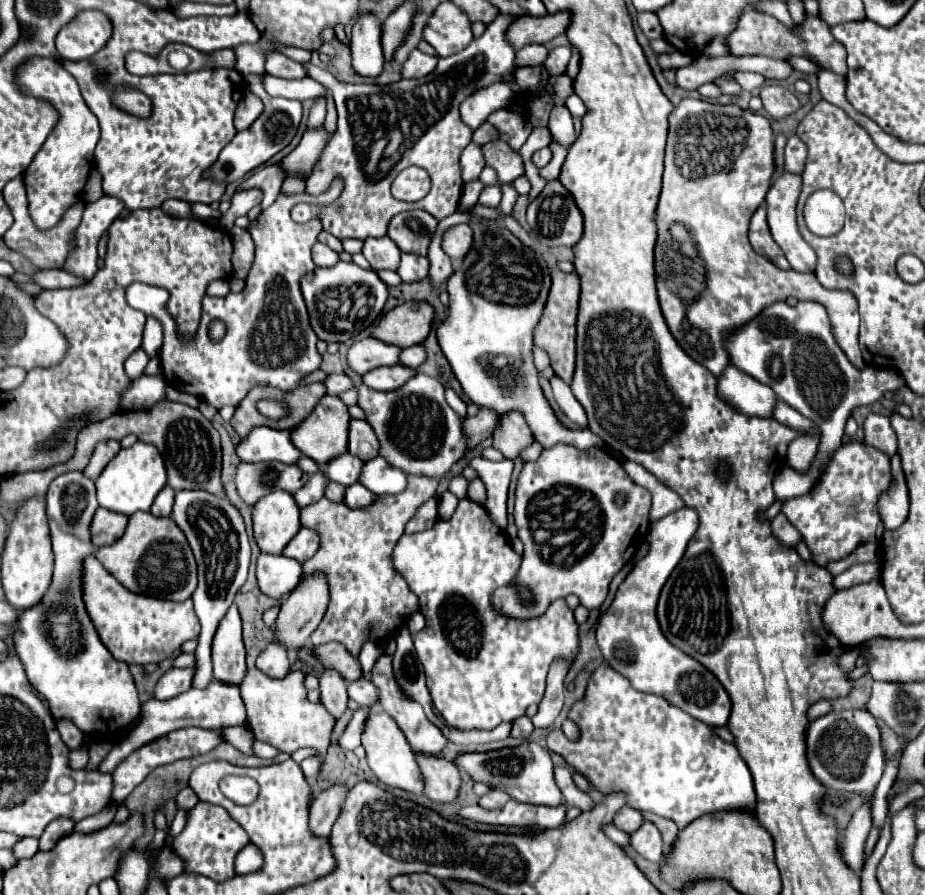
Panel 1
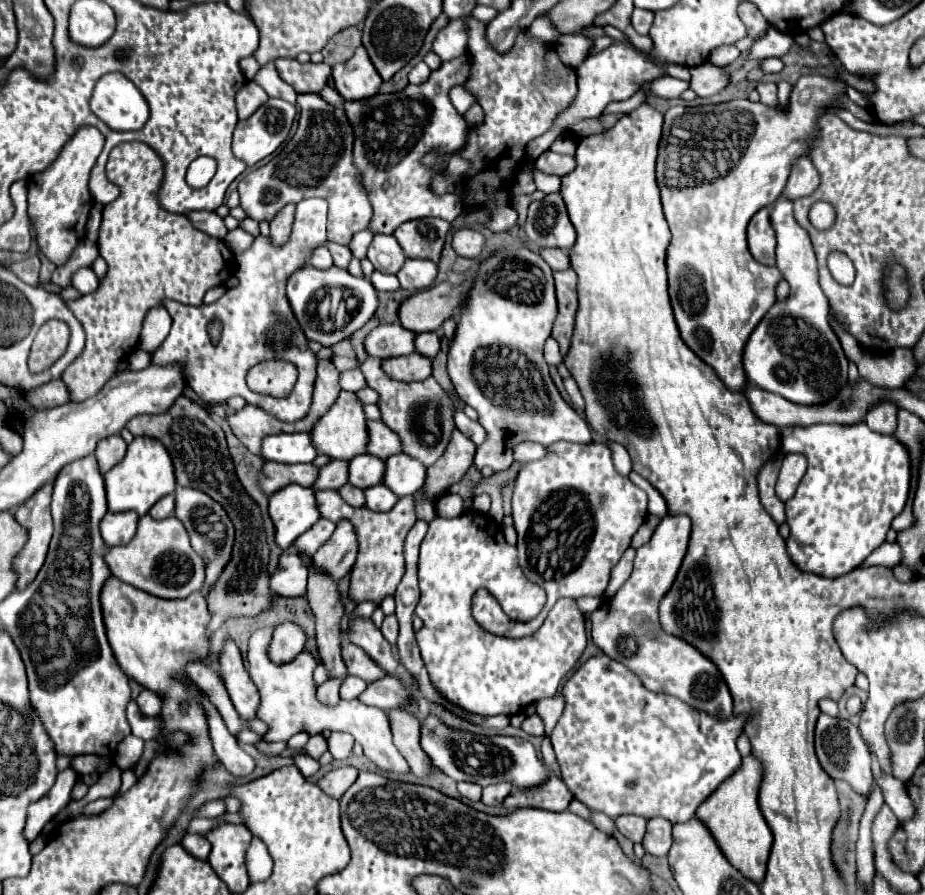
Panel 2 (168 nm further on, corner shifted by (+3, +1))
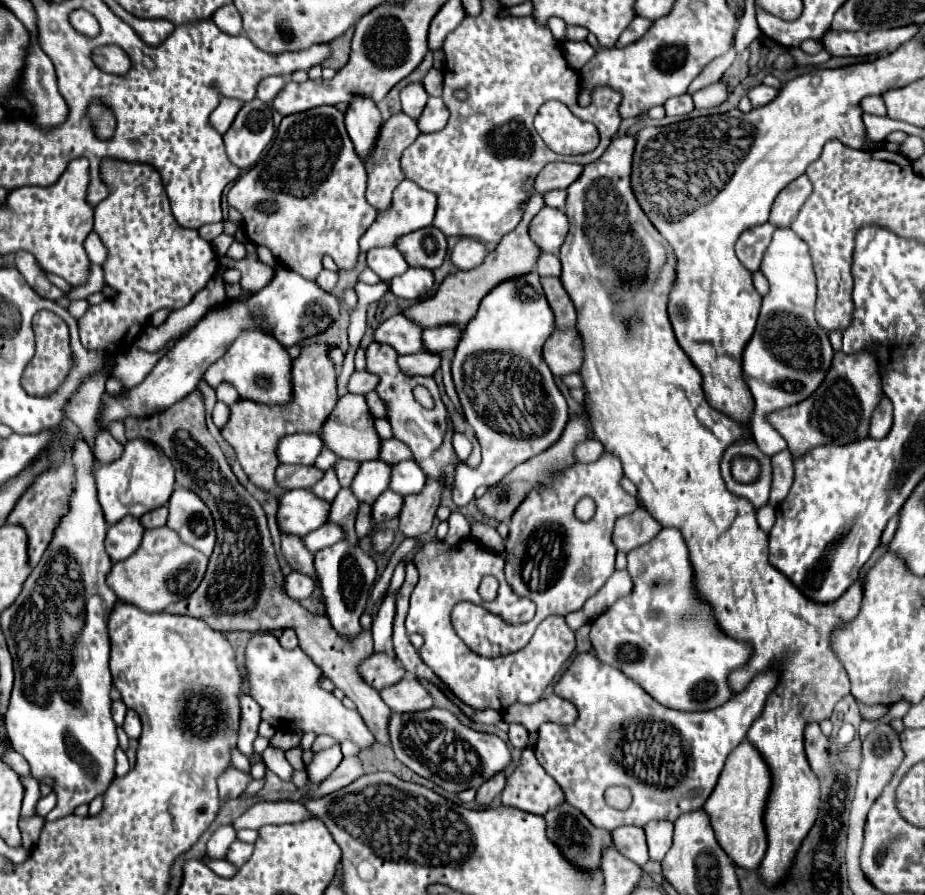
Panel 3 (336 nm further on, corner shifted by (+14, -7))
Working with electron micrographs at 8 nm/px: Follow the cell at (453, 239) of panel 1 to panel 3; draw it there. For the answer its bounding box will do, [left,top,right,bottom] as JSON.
[451,238,485,270]

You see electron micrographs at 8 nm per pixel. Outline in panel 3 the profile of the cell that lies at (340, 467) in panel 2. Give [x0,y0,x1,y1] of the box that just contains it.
[333,460,359,488]

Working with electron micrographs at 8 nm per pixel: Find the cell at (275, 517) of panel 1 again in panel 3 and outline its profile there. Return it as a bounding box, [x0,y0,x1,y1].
[277,490,329,536]

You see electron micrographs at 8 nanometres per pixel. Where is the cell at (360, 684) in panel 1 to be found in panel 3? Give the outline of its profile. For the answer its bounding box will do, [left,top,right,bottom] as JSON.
[379,678,433,714]

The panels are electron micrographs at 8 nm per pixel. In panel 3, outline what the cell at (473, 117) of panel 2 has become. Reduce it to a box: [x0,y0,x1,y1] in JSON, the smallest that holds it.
[423,68,443,96]

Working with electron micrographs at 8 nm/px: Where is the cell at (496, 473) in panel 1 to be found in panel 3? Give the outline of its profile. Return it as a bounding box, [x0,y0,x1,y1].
[451,270,569,506]

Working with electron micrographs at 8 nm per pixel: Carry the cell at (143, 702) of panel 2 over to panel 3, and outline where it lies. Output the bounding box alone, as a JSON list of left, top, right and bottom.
[123,710,141,738]

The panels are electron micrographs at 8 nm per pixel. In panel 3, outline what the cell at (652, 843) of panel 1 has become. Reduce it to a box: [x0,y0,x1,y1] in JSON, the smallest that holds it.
[645,820,673,862]

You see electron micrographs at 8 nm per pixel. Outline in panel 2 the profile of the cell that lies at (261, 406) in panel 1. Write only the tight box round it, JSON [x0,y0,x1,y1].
[150,198,326,422]

